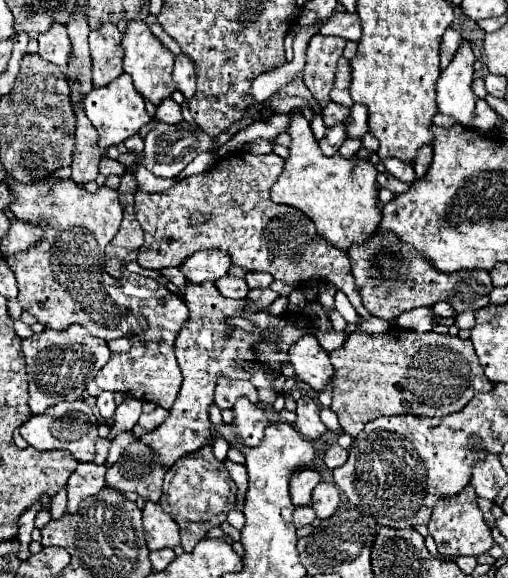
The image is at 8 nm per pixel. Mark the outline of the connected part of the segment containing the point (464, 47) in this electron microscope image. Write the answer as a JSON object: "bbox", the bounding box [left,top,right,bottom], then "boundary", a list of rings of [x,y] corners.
{"bbox":[437,39,477,127],"boundary":[[[463,39],[461,47],[457,49],[457,55],[453,57],[453,63],[449,63],[445,71],[441,71],[441,77],[437,81],[439,111],[445,115],[453,115],[465,127],[471,125],[473,109],[477,101],[477,97],[471,91],[473,63],[475,63],[475,55],[471,43]]]}

